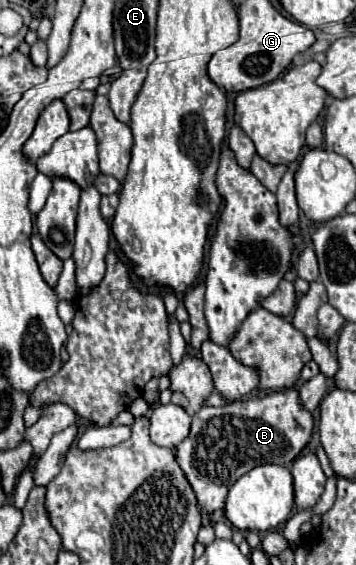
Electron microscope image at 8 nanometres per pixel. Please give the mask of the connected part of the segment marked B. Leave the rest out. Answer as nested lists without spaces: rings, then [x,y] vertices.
[[[296,388],[276,390],[264,398],[232,402],[220,408],[202,406],[194,418],[188,438],[176,448],[176,460],[190,482],[198,504],[206,512],[224,508],[232,482],[260,464],[292,464],[314,434],[314,414],[304,408]]]

